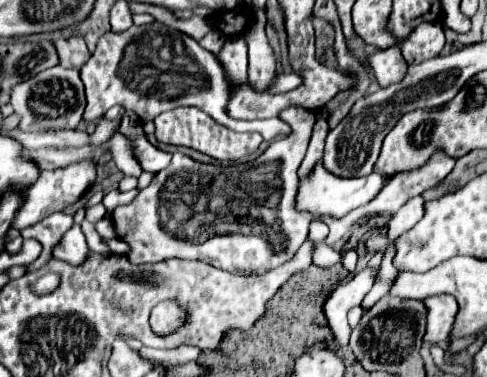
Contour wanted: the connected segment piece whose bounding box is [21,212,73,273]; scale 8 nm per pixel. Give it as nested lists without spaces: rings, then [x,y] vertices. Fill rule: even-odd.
[[[55,212],[47,218],[43,218],[41,222],[21,230],[23,238],[35,238],[41,242],[43,252],[35,262],[27,266],[27,273],[34,272],[37,268],[41,268],[52,258],[52,250],[59,244],[59,240],[63,238],[63,234],[73,226],[73,216],[67,216],[63,212]]]

